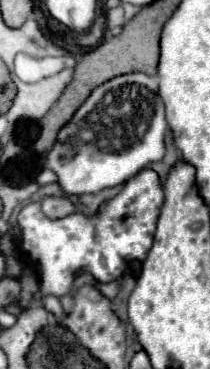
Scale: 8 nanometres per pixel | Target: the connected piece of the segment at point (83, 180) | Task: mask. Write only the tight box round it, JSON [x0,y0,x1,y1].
[46,72,168,194]

